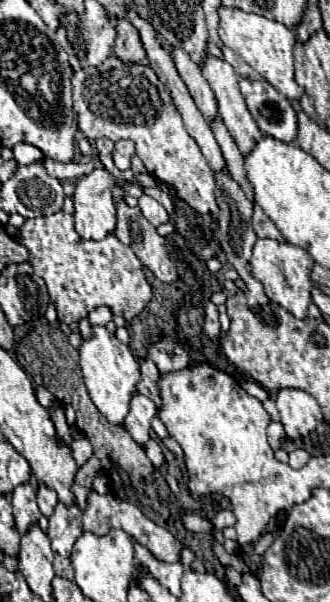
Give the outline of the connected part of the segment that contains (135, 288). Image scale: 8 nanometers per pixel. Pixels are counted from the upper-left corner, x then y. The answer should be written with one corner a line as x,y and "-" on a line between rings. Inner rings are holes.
64,210
52,216
26,220
20,226
20,234
30,254
28,262
34,266
34,272
44,278
50,300
56,304
62,322
80,322
98,306
108,306
114,314
130,322
148,306
152,288
144,276
142,264
132,248
124,246
114,234
98,242
82,240
74,230
72,214

